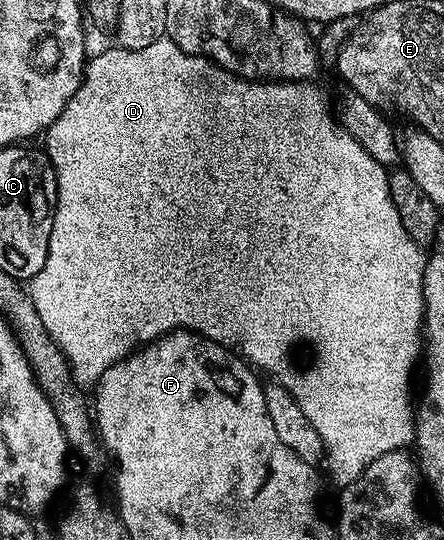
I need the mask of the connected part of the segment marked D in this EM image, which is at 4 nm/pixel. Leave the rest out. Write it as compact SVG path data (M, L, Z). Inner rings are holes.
M164 35L152 46L144 46L144 50L130 52L126 48L111 46L103 52L98 52L89 57L85 69L76 91L66 100L66 105L60 114L50 123L49 128L44 133L46 139L45 159L54 167L54 180L58 183L58 197L55 195L52 200L52 228L48 238L48 256L44 258L44 264L40 270L28 281L28 291L32 306L36 306L36 314L40 314L40 322L44 322L44 330L58 343L58 348L66 356L67 363L70 364L70 373L74 383L79 389L86 390L91 386L97 385L99 378L113 364L120 364L131 352L137 352L143 346L150 344L153 340L158 340L165 336L167 332L176 332L182 329L188 332L197 332L198 335L215 340L217 344L225 344L231 349L237 350L255 369L263 368L266 372L271 372L275 376L277 383L286 388L296 398L300 410L304 410L304 418L316 426L316 434L326 447L325 457L330 460L330 466L334 470L334 476L339 480L339 485L345 486L355 483L380 458L389 452L401 452L409 449L416 440L416 415L414 408L410 405L410 379L414 376L414 367L419 367L420 357L424 352L424 317L426 314L425 298L425 274L427 271L428 256L424 251L423 245L415 242L404 230L404 222L400 222L400 214L396 210L394 194L390 190L390 178L387 169L360 142L350 133L349 128L343 126L330 113L330 108L326 105L326 100L314 89L315 85L310 82L251 82L241 79L232 72L227 72L225 68L219 68L213 60L205 56L193 56L187 52L182 52L176 42L172 42L169 36Z

